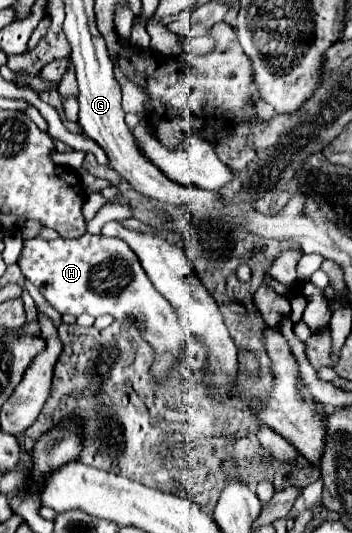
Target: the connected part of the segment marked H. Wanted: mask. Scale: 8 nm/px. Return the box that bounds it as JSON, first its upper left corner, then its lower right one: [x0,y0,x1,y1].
[17,234,187,384]

